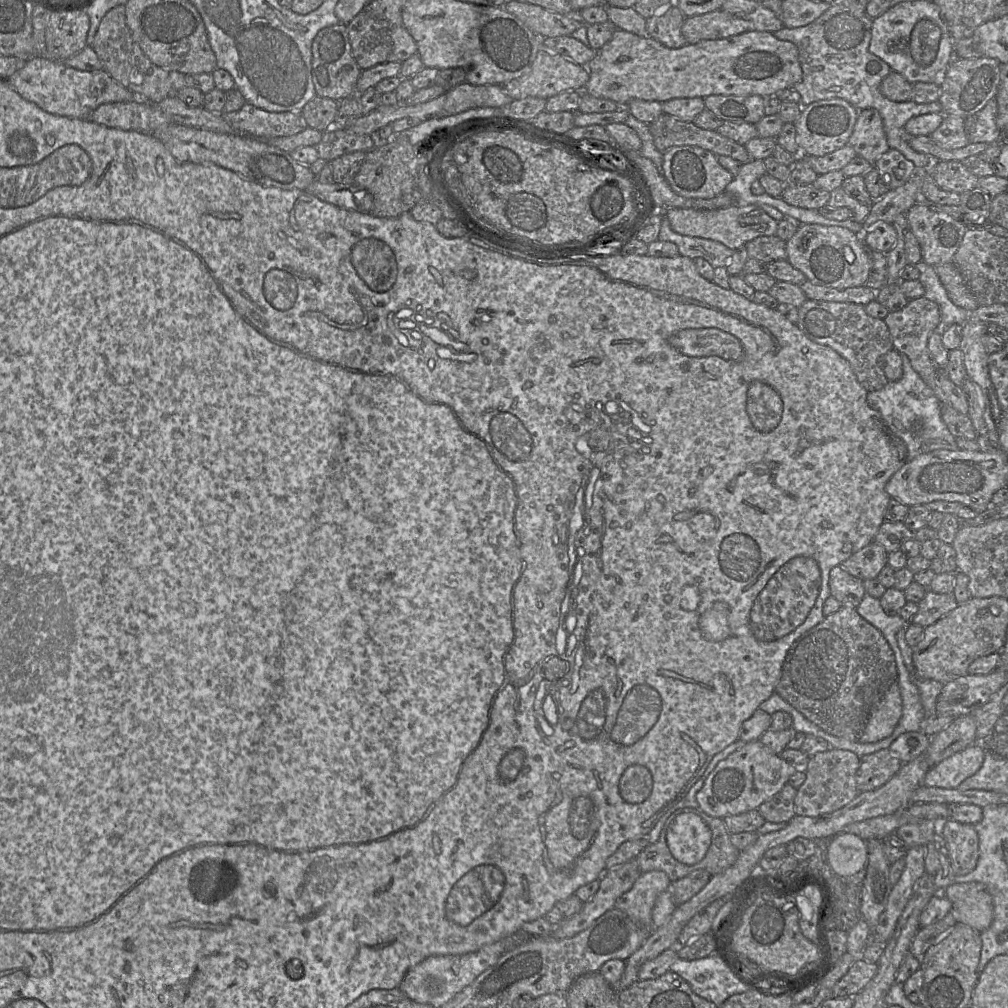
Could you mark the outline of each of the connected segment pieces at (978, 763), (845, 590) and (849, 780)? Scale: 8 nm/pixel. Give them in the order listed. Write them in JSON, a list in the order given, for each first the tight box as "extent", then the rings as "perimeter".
[{"extent":[924,743,985,789],"perimeter":[[[974,743],[963,751],[931,767],[924,778],[924,786],[957,789],[967,778],[982,766],[985,750],[980,743]]]},{"extent":[829,566,866,607],"perimeter":[[[835,566],[829,575],[830,595],[842,605],[857,607],[866,591],[863,580],[846,572],[841,566]]]},{"extent":[794,748,860,816],"perimeter":[[[830,748],[809,757],[804,769],[806,779],[797,789],[794,800],[795,812],[800,816],[820,816],[834,812],[850,803],[859,793],[856,783],[856,772],[860,766],[860,757],[855,753]]]}]

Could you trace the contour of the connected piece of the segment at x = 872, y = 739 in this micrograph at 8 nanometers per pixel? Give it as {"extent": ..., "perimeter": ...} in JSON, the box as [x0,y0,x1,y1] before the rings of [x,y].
{"extent":[860,681,902,743],"perimeter":[[[898,681],[894,682],[873,707],[860,743],[876,743],[889,737],[902,716],[902,698]]]}

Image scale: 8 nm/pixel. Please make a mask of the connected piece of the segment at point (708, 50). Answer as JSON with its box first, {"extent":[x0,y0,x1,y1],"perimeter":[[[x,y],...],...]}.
{"extent":[584,29,803,105],"perimeter":[[[617,29],[612,38],[586,66],[589,80],[584,91],[596,98],[609,99],[627,105],[633,99],[665,102],[675,98],[705,98],[710,95],[775,95],[776,92],[800,82],[803,76],[798,48],[790,41],[776,38],[767,31],[748,31],[717,40],[702,40],[696,44],[672,49],[649,36],[639,36]]]}

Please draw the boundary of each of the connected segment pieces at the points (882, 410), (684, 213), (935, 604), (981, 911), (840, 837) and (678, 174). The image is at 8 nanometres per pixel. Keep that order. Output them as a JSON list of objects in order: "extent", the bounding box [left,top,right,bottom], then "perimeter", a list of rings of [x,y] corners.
[{"extent":[867,354,959,461],"perimeter":[[[901,354],[903,364],[903,375],[897,381],[889,381],[882,389],[870,391],[867,394],[868,405],[878,411],[889,427],[889,429],[906,445],[907,448],[907,461],[915,458],[916,456],[928,453],[934,450],[959,450],[955,437],[951,434],[946,424],[941,418],[941,402],[935,395],[933,390],[923,381],[919,374],[913,369],[911,362],[907,355]]]},{"extent":[664,205,778,250],"perimeter":[[[757,205],[736,206],[716,210],[695,210],[691,208],[669,208],[664,212],[671,229],[681,235],[714,240],[737,250],[747,242],[760,236],[776,235],[778,222]]]},{"extent":[910,590,958,628],"perimeter":[[[927,590],[925,597],[918,603],[917,613],[910,622],[925,628],[954,610],[958,605],[953,593],[939,594]]]},{"extent":[941,883,993,933],"perimeter":[[[953,883],[941,892],[950,902],[957,923],[963,923],[982,933],[992,923],[993,903],[983,884]]]},{"extent":[827,832,866,884],"perimeter":[[[841,832],[827,840],[827,860],[836,874],[859,884],[866,874],[866,841],[855,834]]]},{"extent":[662,146,734,199],"perimeter":[[[674,146],[663,153],[662,174],[681,196],[708,199],[721,194],[734,176],[723,168],[712,152],[698,146]]]}]

